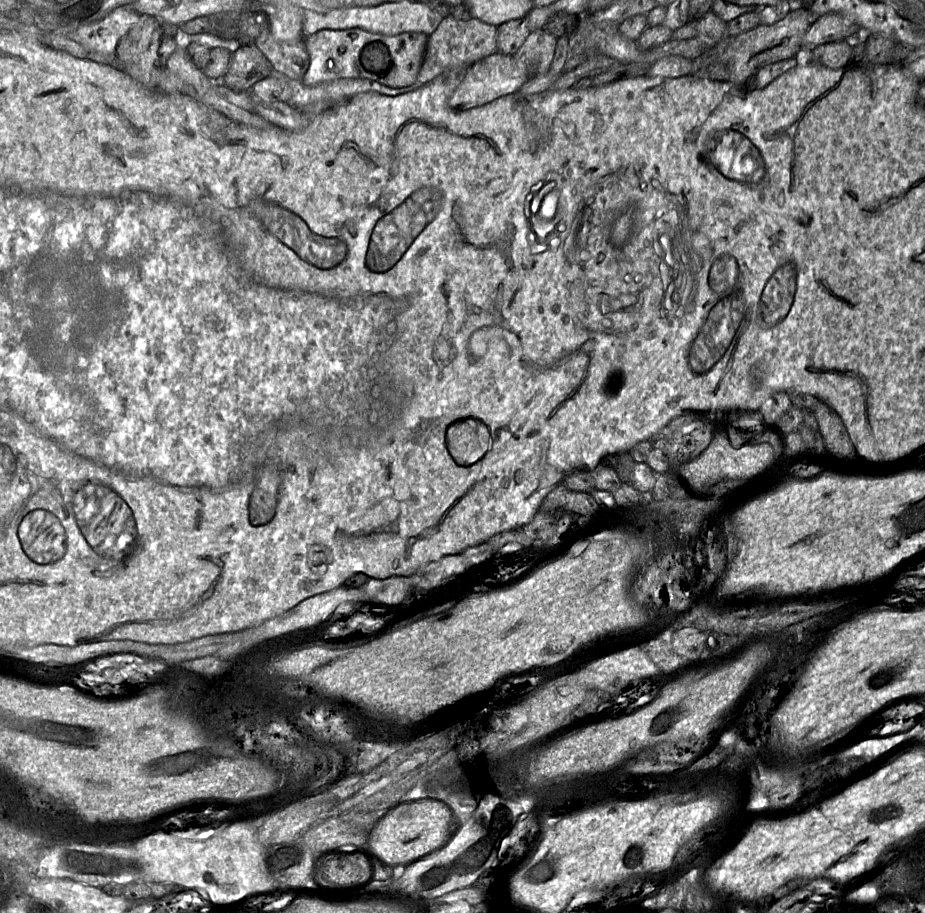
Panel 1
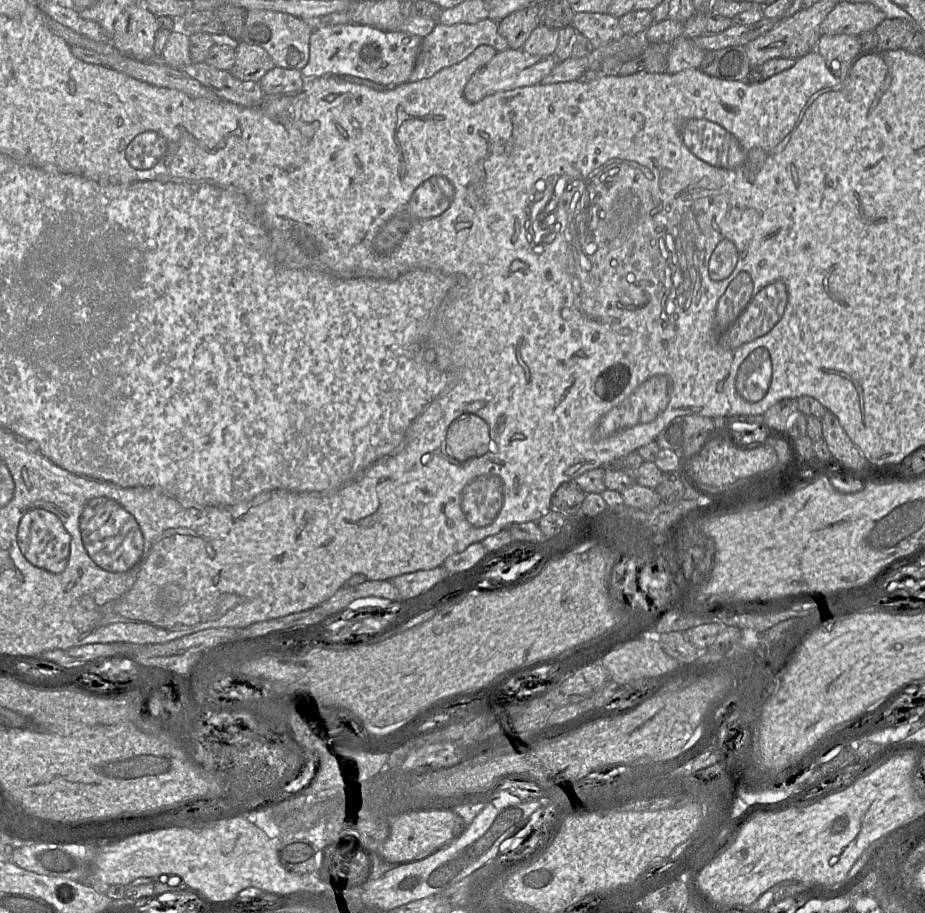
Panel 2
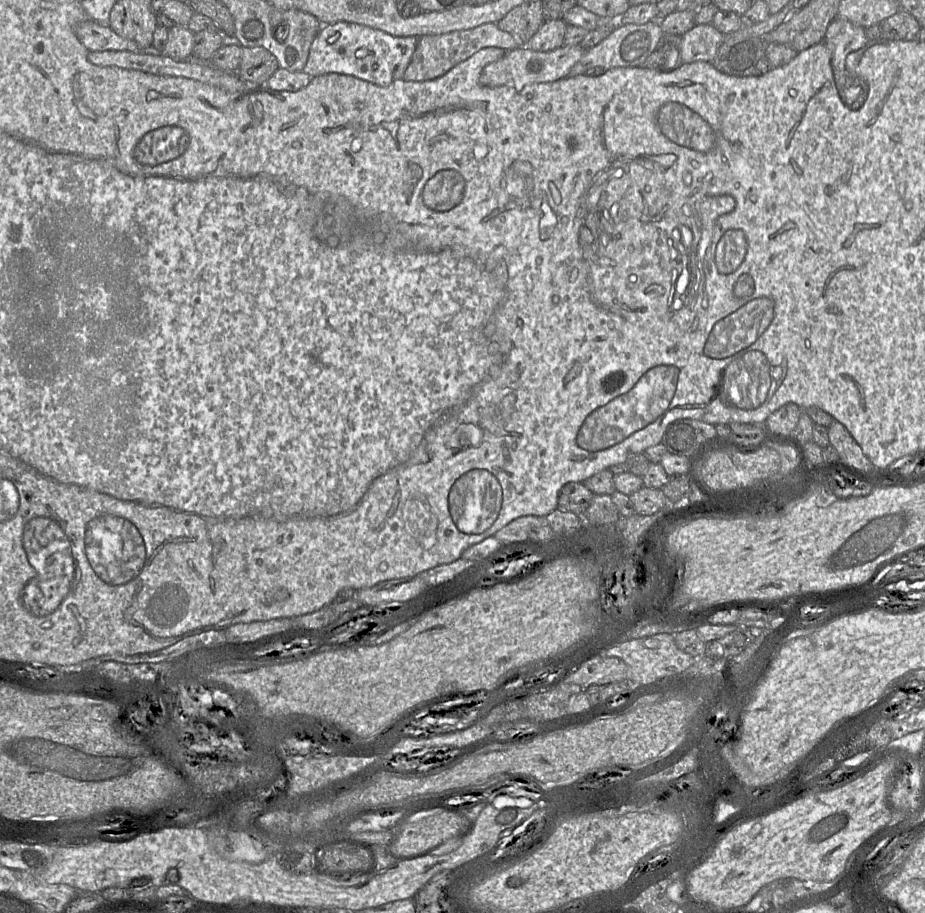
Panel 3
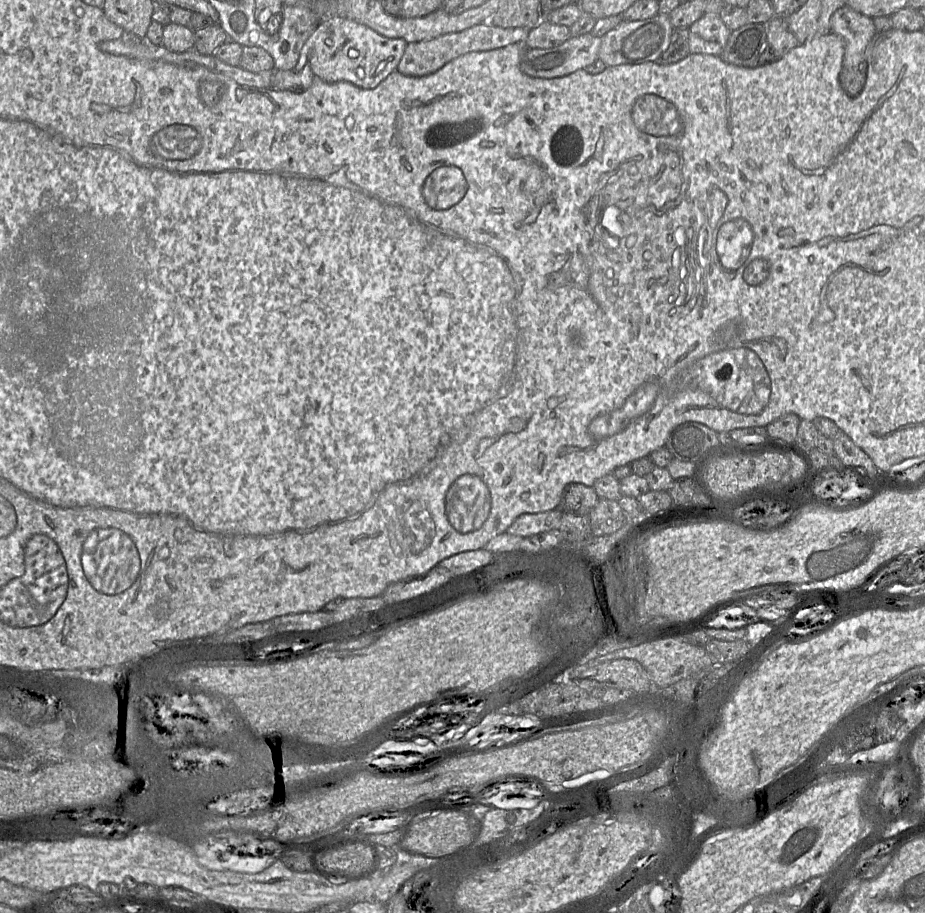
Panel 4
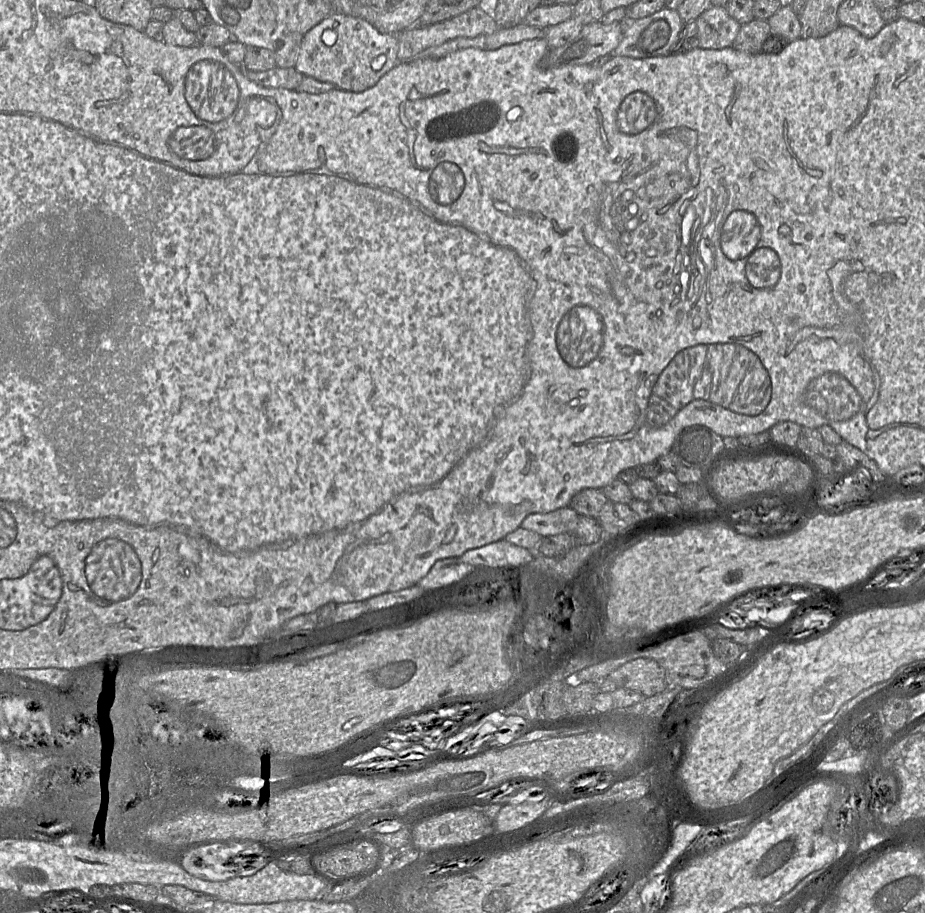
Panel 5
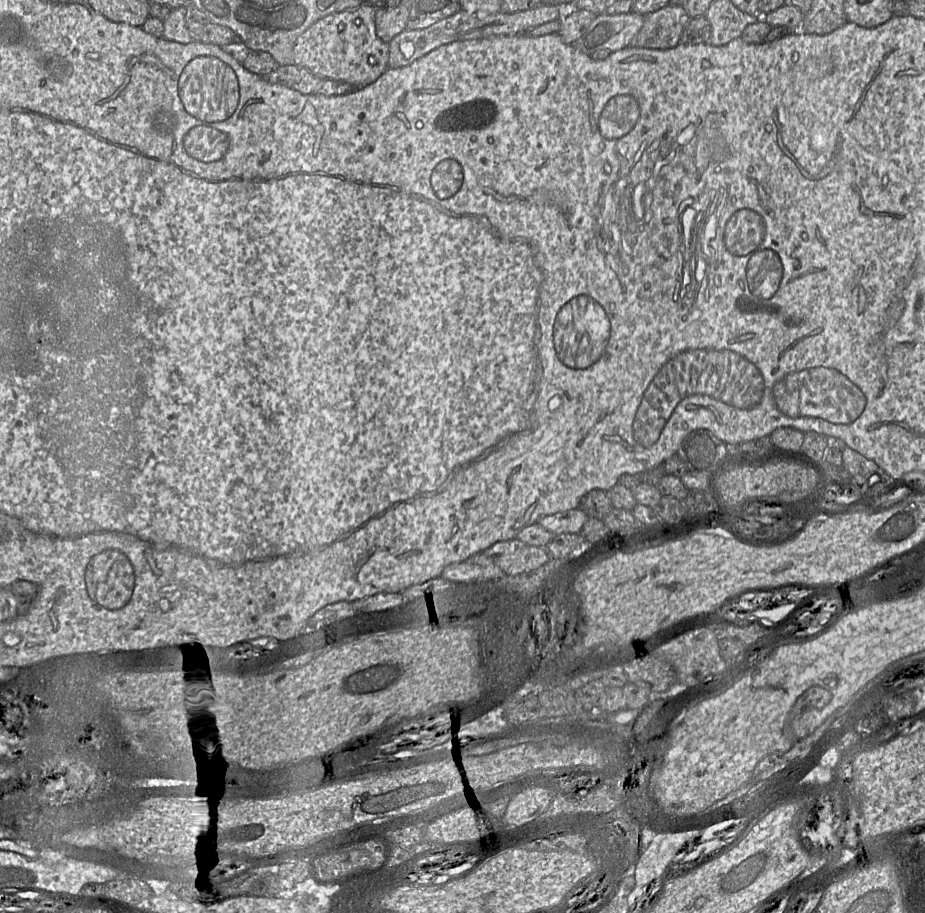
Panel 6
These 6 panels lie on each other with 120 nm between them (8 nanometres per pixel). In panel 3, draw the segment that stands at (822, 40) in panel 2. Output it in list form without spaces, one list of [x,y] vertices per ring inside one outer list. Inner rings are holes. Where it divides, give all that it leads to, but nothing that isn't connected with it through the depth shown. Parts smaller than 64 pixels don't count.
[[[836,17],[829,24],[823,41],[831,50],[831,65],[836,84],[843,71],[847,70],[846,56],[862,48],[869,41],[865,29],[840,17]]]

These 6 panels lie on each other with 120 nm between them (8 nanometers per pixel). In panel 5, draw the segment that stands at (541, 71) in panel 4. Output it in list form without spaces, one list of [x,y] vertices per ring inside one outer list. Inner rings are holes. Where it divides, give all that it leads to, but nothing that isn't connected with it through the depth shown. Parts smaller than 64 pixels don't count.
[[[601,21],[584,25],[580,33],[571,41],[558,48],[549,48],[540,60],[542,69],[554,69],[570,65],[591,64],[596,58],[612,54],[622,38],[621,23],[604,24]]]

